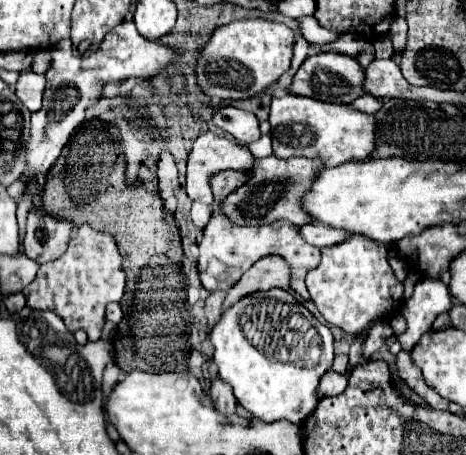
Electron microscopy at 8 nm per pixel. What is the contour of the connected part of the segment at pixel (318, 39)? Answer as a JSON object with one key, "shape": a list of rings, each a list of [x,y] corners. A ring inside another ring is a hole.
{"shape":[[[301,17],[299,21],[299,27],[301,27],[301,35],[307,43],[311,45],[325,45],[325,43],[331,43],[333,39],[337,39],[339,35],[337,33],[329,33],[327,29],[323,29],[315,17]]]}

